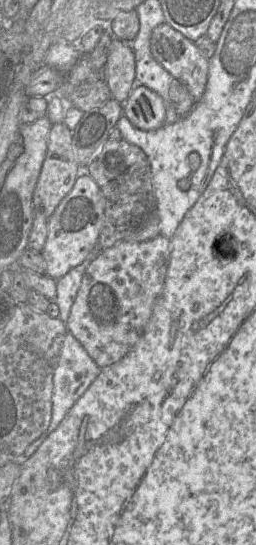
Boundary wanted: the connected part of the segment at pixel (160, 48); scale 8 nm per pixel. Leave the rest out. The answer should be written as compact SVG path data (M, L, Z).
M168 22L157 25L151 34L150 48L153 57L175 79L182 82L195 102L203 96L208 79L209 59L198 49L195 42L185 37L181 32L174 29Z

